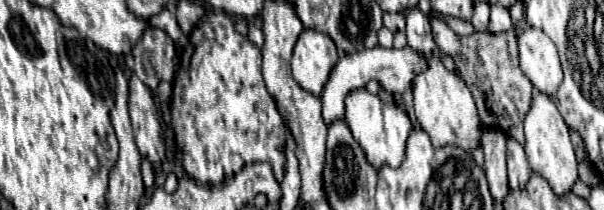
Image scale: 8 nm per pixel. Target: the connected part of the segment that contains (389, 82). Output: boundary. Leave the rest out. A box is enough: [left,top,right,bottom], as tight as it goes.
[321,47,425,125]

